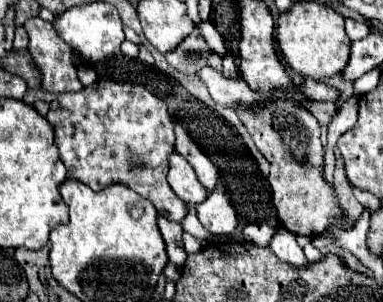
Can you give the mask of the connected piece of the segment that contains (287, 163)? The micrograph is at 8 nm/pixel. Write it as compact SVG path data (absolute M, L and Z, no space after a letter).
M289 100L269 102L261 112L251 112L243 106L235 106L233 110L245 124L259 152L263 152L263 156L271 164L271 174L267 180L281 226L285 226L293 234L309 238L323 234L329 226L337 222L343 226L343 230L351 230L355 226L351 220L343 220L345 212L339 206L335 186L323 180L325 150L319 138L319 122L309 110Z

